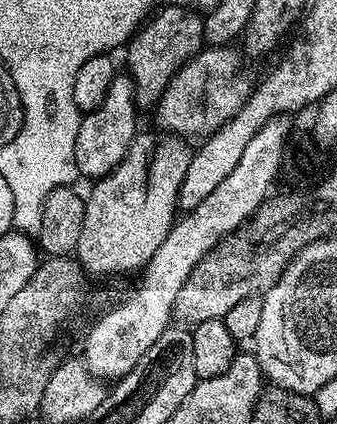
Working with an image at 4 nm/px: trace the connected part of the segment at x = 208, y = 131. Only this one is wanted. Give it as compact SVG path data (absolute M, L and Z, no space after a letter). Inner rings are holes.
M207 45L183 64L183 68L169 81L159 102L154 104L155 123L159 126L156 128L160 132L178 135L188 141L203 141L224 127L242 109L251 96L253 83L239 72L244 56L234 49L231 45Z

